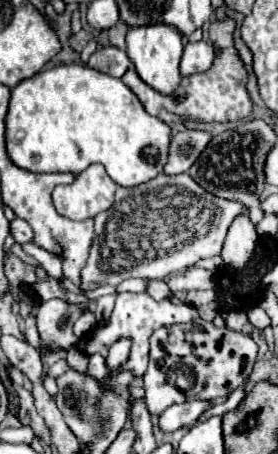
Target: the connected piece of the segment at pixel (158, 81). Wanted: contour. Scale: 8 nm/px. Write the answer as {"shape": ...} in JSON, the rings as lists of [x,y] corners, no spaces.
{"shape":[[[162,22],[154,26],[136,26],[126,34],[128,56],[136,66],[138,76],[150,84],[154,90],[162,94],[174,94],[182,76],[180,76],[180,58],[182,58],[182,34],[174,26],[166,26]]]}

